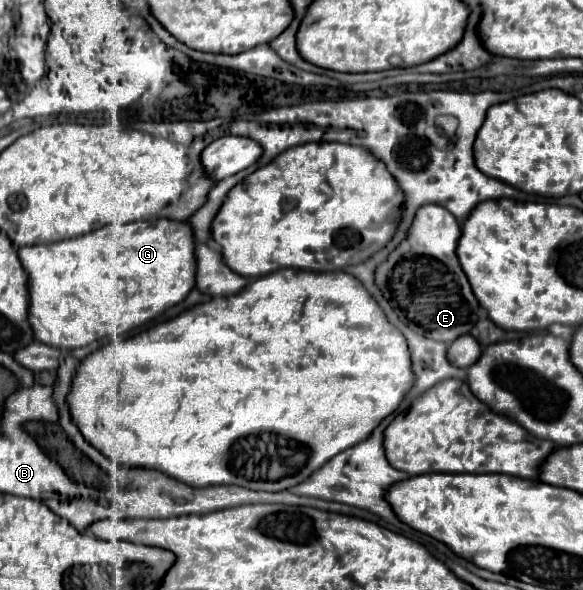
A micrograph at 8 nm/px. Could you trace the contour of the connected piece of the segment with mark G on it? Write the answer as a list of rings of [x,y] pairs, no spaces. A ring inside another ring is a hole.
[[[142,220],[130,224],[108,224],[84,236],[52,244],[16,248],[28,274],[28,324],[34,338],[54,348],[82,348],[106,336],[122,336],[166,308],[182,302],[194,288],[194,234],[188,222]]]

